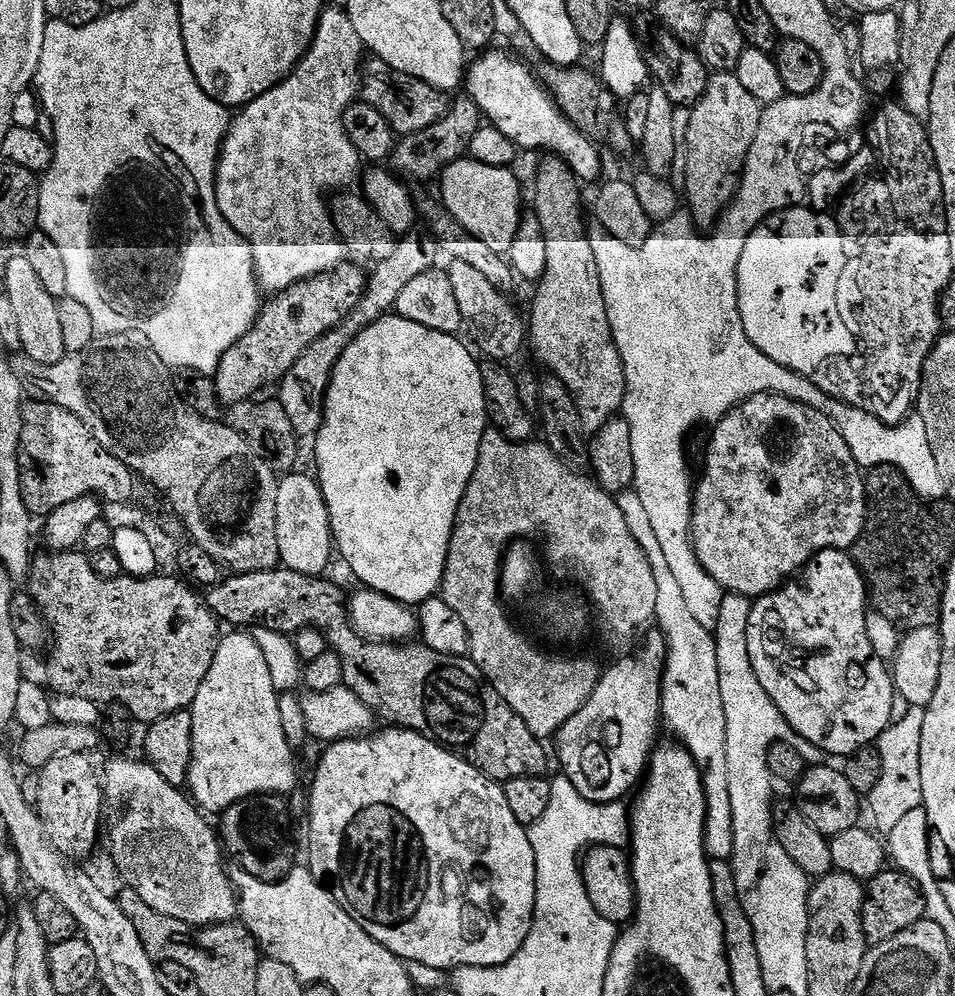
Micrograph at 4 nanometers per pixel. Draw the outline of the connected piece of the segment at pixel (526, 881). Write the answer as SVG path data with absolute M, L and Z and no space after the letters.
M388 726L383 730L385 732L373 731L370 738L333 740L325 747L328 749L321 754L320 761L316 764L316 773L312 776L312 788L307 789L308 811L306 821L308 820L309 860L306 861L306 867L308 871L311 872L314 879L330 889L332 897L340 903L342 910L346 910L346 914L350 914L350 918L354 918L354 922L358 922L358 926L362 926L362 930L366 930L366 934L370 934L370 938L374 938L374 942L386 946L402 961L411 962L413 965L415 965L414 963L421 964L424 968L445 968L445 970L461 968L462 966L497 968L506 962L510 962L510 958L514 958L514 954L518 954L518 950L522 950L522 946L532 929L532 919L536 913L536 863L534 862L534 846L530 846L527 827L520 824L518 818L514 818L514 814L510 810L510 802L506 802L503 787L497 781L491 780L490 777L483 776L473 764L466 762L461 756L457 756L455 752L448 751L443 744L434 740L427 740L417 732L409 732L406 728L397 728L395 726Z

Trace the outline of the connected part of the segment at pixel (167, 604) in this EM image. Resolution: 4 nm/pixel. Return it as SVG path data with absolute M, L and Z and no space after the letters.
M80 550L71 552L49 551L47 555L37 555L33 559L32 570L26 581L32 597L36 599L42 614L46 618L48 631L52 639L50 644L52 657L48 660L47 687L55 695L87 698L89 702L94 702L101 706L121 704L124 707L128 707L132 711L134 720L144 726L152 724L158 718L166 718L166 714L174 714L175 712L191 709L194 698L198 698L198 689L202 686L202 682L206 682L206 674L210 674L210 666L214 666L214 654L218 650L222 639L222 631L220 632L220 628L222 629L221 621L217 620L215 614L209 610L207 603L202 599L201 593L175 575L173 575L174 577L162 577L163 575L161 575L157 578L156 576L129 576L125 574L113 580L107 580L97 576L91 559Z

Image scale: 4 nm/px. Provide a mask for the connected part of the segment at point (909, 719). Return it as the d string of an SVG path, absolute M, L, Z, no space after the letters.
M909 705L906 714L900 719L895 719L879 739L876 747L882 758L882 777L878 785L868 797L870 810L876 825L875 829L882 834L887 834L911 810L916 810L923 805L921 776L921 746L922 728L925 726L925 708Z

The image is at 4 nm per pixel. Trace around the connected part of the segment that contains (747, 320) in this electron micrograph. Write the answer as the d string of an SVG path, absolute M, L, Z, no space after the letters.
M808 208L774 214L749 240L737 278L742 326L750 342L771 361L805 375L825 357L852 350L855 342L842 326L842 319L848 324L856 324L856 320L848 316L848 312L856 312L856 308L848 308L848 300L852 300L852 292L860 292L860 288L848 288L848 277L841 273L844 266L841 245L836 226L826 218L810 214Z

